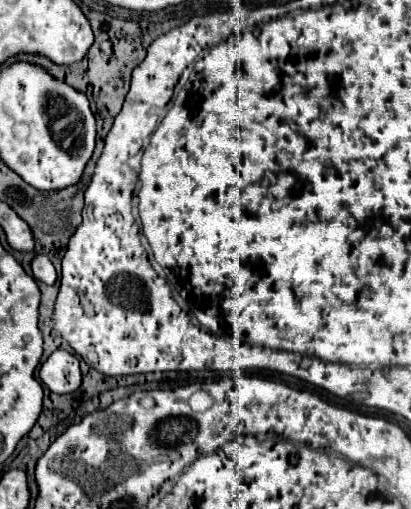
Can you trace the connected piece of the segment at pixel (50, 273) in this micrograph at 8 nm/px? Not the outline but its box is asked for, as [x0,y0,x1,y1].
[31,254,57,286]

